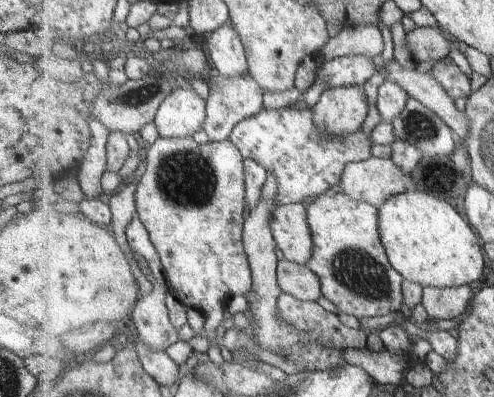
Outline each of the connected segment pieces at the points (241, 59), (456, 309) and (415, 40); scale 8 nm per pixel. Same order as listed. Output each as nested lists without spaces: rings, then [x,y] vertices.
[[[232,20],[227,21],[208,40],[210,58],[214,61],[215,72],[228,77],[238,77],[249,71],[243,35]]]
[[[469,284],[456,287],[426,287],[422,296],[422,304],[429,314],[430,320],[441,320],[464,317],[474,298]]]
[[[439,24],[435,28],[415,27],[405,36],[406,46],[413,62],[431,62],[445,58],[449,54],[449,44],[454,40],[447,38],[440,28]]]

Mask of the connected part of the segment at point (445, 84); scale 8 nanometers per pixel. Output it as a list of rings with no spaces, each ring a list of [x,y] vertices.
[[[438,62],[431,71],[433,78],[450,94],[453,100],[459,100],[459,96],[472,95],[471,78],[461,72],[461,68],[452,62]]]

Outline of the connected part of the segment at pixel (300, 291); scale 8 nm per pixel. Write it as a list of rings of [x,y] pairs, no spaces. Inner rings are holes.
[[[286,258],[279,262],[278,282],[283,293],[305,302],[315,302],[324,296],[320,278],[311,267]]]

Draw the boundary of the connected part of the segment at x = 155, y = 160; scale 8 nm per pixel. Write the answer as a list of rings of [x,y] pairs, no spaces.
[[[175,89],[157,111],[154,124],[159,137],[146,152],[146,169],[140,178],[136,192],[137,216],[149,231],[150,239],[163,266],[165,283],[169,292],[176,295],[185,306],[199,310],[204,317],[203,331],[210,343],[205,352],[213,364],[224,363],[218,347],[215,330],[225,318],[227,298],[237,294],[247,297],[254,285],[252,266],[244,247],[245,176],[243,176],[244,154],[232,140],[209,141],[198,144],[191,137],[204,128],[207,100],[193,89]]]

